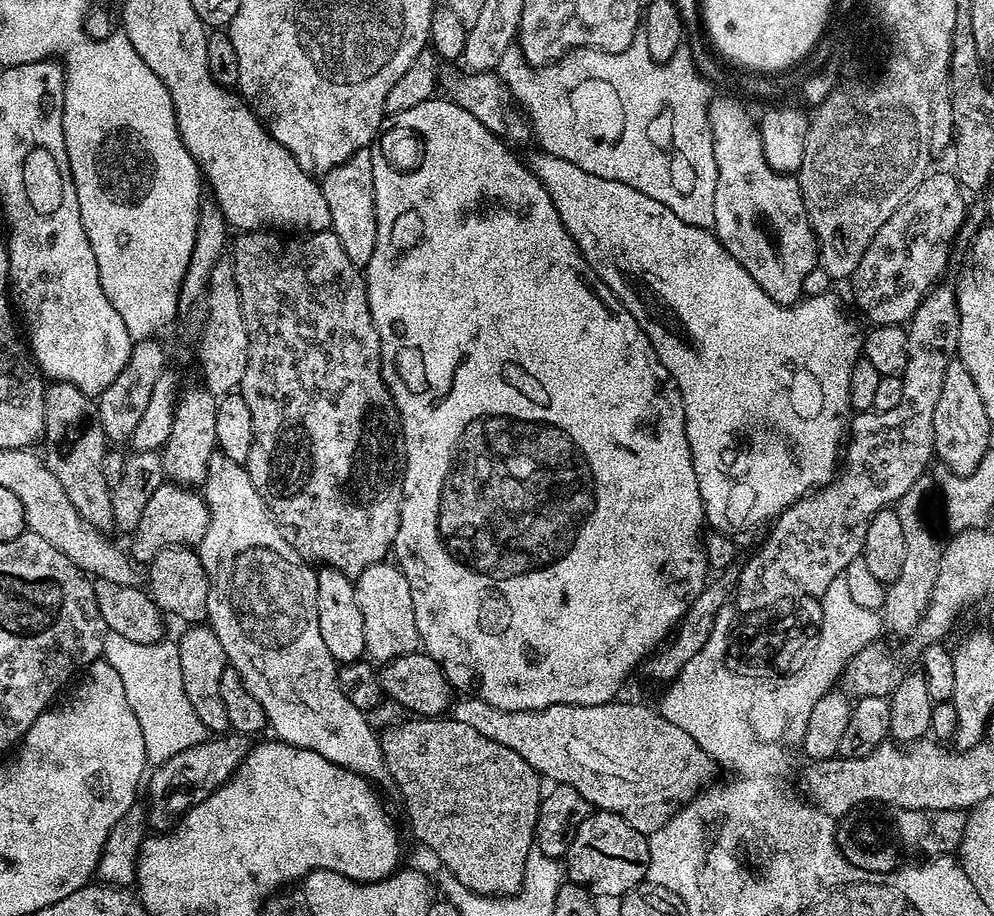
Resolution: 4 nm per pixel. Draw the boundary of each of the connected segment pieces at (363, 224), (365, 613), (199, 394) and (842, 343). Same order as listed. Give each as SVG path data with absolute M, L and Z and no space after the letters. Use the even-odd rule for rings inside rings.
M371 147L360 148L346 162L323 173L322 187L326 206L330 206L330 231L336 235L338 242L342 242L342 250L346 250L350 262L366 266L370 262L370 254L374 254L378 238Z
M392 562L366 566L354 583L358 606L362 610L362 630L366 630L364 651L367 659L387 662L417 651L420 635L414 622L414 598L410 598L410 582L406 582L399 567Z
M197 386L179 393L174 410L174 422L170 426L170 434L162 449L164 457L164 474L171 483L185 486L203 485L206 470L212 455L218 450L217 431L217 397L207 388Z
M536 150L536 153L532 156L532 160L530 159L530 167L532 173L542 182L542 186L546 186L546 190L550 194L550 198L554 202L554 206L558 210L562 222L566 226L566 230L572 235L578 247L580 247L580 253L584 255L586 262L594 270L594 274L598 274L598 278L602 278L602 282L606 282L606 286L610 291L624 303L626 310L630 310L630 314L636 319L638 326L642 326L644 333L652 339L652 345L662 362L662 366L666 366L668 375L674 378L674 382L678 386L680 397L682 398L682 406L684 407L686 438L688 439L690 454L694 462L694 474L698 478L698 490L704 503L704 518L707 527L718 532L737 534L736 532L744 532L747 528L754 527L755 524L765 523L764 525L767 525L769 522L775 521L776 517L784 513L792 504L796 504L800 500L803 500L805 496L823 489L824 485L829 483L837 475L838 465L842 460L842 445L849 435L850 421L854 416L852 399L850 398L850 374L854 374L854 366L862 359L862 331L860 332L859 326L848 317L848 312L844 309L843 302L835 296L835 291L829 290L827 292L820 292L817 296L801 298L793 305L774 302L774 298L770 298L770 294L766 294L766 290L762 290L762 286L758 286L758 282L754 282L754 278L750 278L750 274L746 274L744 267L732 257L726 250L726 246L722 246L722 242L716 236L715 231L707 228L699 228L698 226L690 226L690 222L682 222L682 218L678 218L678 214L674 214L674 210L666 210L666 206L662 206L662 202L654 202L654 198L649 198L646 194L642 194L642 190L634 190L634 186L626 186L622 182L614 182L610 178L598 178L598 174L586 174L586 170L582 170L582 166L574 166L574 162L566 162L566 158L551 156L551 154L543 150Z

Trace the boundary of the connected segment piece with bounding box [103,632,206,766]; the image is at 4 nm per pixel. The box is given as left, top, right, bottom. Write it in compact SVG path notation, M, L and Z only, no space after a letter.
M108 632L104 639L103 659L114 666L118 678L122 678L126 702L130 702L134 718L138 718L138 726L142 726L142 742L146 742L148 763L152 766L165 764L206 739L204 724L186 698L179 650L175 643L168 643L130 642L130 638L113 632Z

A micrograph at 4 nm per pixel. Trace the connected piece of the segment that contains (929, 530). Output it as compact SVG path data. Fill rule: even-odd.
M925 474L910 486L904 497L895 505L898 514L898 522L902 522L902 538L906 538L906 559L902 565L902 574L893 584L887 585L884 593L884 607L882 609L882 624L885 629L888 628L896 636L908 636L917 631L920 626L920 619L928 611L928 604L932 601L932 592L936 589L936 575L940 565L940 553L942 551L942 540L936 537L936 528L932 523L938 518L938 487L935 479L931 475Z

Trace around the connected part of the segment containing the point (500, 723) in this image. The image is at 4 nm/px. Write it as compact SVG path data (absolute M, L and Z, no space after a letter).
M465 695L451 705L450 716L478 730L478 734L494 742L502 742L502 746L510 746L514 754L522 754L522 758L526 758L541 777L548 779L549 776L556 784L568 784L578 790L593 809L618 814L630 822L634 830L647 834L662 827L681 806L709 787L718 768L708 752L702 750L702 746L698 746L686 730L674 726L674 722L666 719L655 707L620 703L598 706L559 704L542 710L498 710L477 696Z

